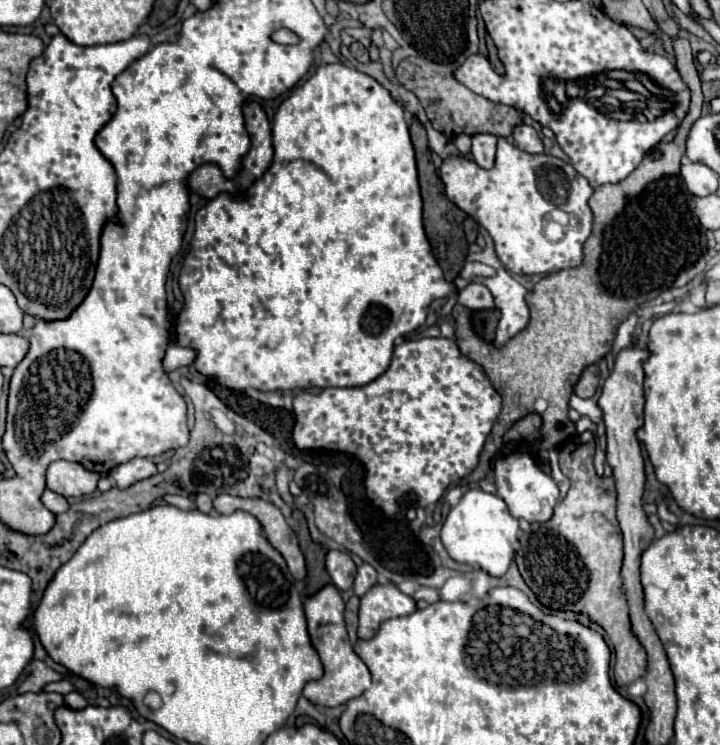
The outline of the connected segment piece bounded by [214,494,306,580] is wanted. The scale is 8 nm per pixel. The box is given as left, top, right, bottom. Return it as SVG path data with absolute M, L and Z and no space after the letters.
M220 494L214 500L214 510L218 514L232 514L236 510L244 510L244 512L252 514L254 518L258 518L258 522L262 524L264 536L284 556L292 576L296 580L304 580L306 562L304 562L302 550L298 546L298 538L292 532L292 528L286 524L282 512L274 504L270 504L262 498L234 498L228 494Z

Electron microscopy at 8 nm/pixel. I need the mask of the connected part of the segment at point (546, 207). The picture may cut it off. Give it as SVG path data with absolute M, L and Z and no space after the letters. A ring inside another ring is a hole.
M499 138L496 162L494 162L492 170L484 170L484 168L476 166L476 162L458 154L458 156L444 158L442 168L440 168L440 178L446 186L448 200L454 202L466 214L470 214L478 224L482 224L488 230L488 234L494 240L496 254L498 254L500 262L506 266L506 270L510 270L514 274L550 274L550 272L558 272L564 268L574 268L582 262L582 244L586 242L586 238L590 236L590 230L592 230L592 212L588 208L588 198L592 196L592 186L588 184L588 180L584 176L580 176L578 172L574 174L574 168L568 162L548 156L548 154L528 154L528 152L516 148L514 144L506 142L504 138ZM552 204L568 214L576 214L578 220L582 222L578 230L568 230L564 234L564 238L558 242L546 240L544 230L542 230L542 218L548 212L552 212Z

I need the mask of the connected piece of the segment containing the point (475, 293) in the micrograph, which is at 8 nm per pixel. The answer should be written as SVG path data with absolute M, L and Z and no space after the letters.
M470 282L464 290L458 292L458 302L462 306L468 306L472 310L492 310L494 308L494 300L492 294L486 286Z

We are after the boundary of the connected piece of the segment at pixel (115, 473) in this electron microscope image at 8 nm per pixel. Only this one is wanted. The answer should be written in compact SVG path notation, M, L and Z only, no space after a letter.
M134 458L134 460L130 460L126 464L120 464L120 466L110 470L110 476L116 480L118 488L130 488L132 484L136 484L140 480L146 480L154 474L158 474L156 464L148 458Z

